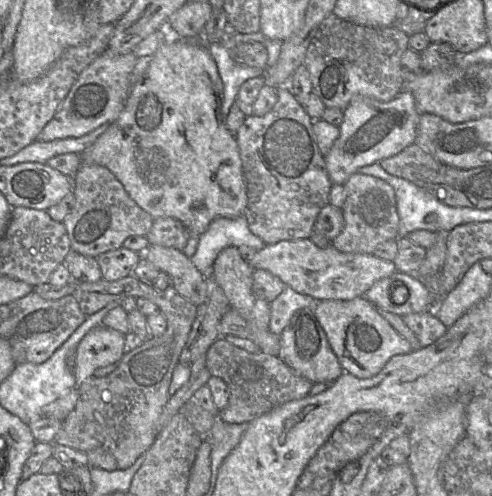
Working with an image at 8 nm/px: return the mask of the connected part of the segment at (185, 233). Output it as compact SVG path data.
M162 217L153 220L146 237L149 245L183 251L190 238L190 233L181 221L171 217Z

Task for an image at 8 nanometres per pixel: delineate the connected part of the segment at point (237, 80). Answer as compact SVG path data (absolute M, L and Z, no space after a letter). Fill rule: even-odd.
M220 42L208 44L207 50L216 62L223 82L222 116L223 122L226 124L227 116L235 103L240 86L251 78L262 76L265 69L240 66L231 58L227 49Z

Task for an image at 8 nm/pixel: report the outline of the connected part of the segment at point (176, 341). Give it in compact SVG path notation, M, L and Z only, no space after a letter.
M132 274L116 281L107 281L101 278L97 282L80 283L72 295L86 316L95 314L111 302L119 302L120 304L126 297L134 297L144 298L154 303L167 321L167 327L163 334L154 336L134 350L125 353L118 367L112 373L105 377L92 376L78 386L79 398L77 404L62 422L54 440L54 443L84 453L94 449L103 449L115 457L118 469L124 470L131 467L140 456L144 455L157 438L157 421L170 398L169 386L173 372L196 319L197 306L181 296L171 285L165 290L158 290Z

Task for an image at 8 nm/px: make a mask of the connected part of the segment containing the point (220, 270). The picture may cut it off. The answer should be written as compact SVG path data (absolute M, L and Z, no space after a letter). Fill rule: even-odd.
M229 246L218 254L212 266L211 276L223 290L230 307L246 320L252 333L265 333L269 330L270 304L253 292L253 271L252 266L242 259L238 247Z

